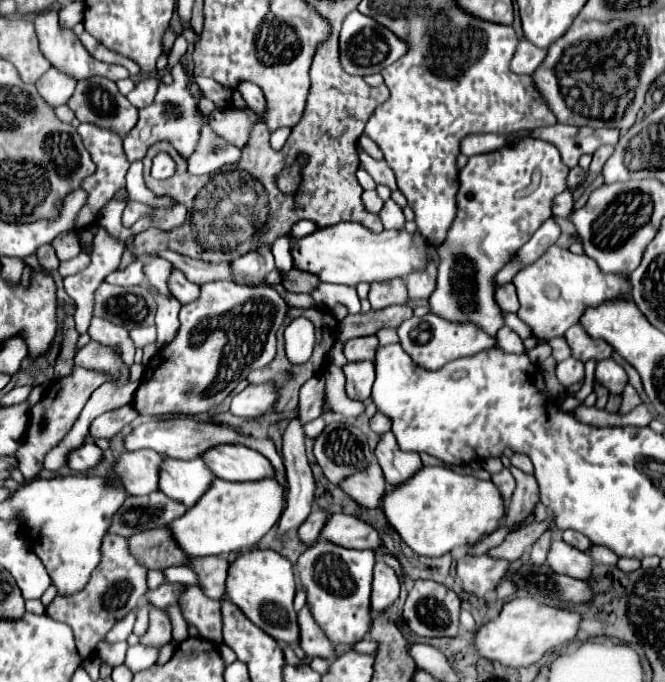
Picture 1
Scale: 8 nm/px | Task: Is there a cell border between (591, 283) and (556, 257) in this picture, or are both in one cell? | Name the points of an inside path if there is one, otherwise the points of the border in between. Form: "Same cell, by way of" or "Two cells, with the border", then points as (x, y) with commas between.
Same cell, by way of (593, 279), (578, 271)

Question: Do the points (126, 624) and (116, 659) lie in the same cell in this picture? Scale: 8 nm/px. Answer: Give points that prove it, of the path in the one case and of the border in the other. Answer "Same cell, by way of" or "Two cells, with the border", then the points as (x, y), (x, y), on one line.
Two cells, with the border (105, 638), (106, 642), (109, 642), (110, 644), (126, 642)

